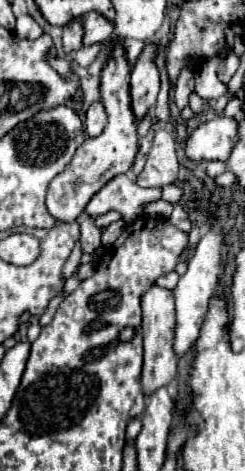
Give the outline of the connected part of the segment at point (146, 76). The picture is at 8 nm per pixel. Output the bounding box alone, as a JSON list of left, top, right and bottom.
[130,45,160,123]

